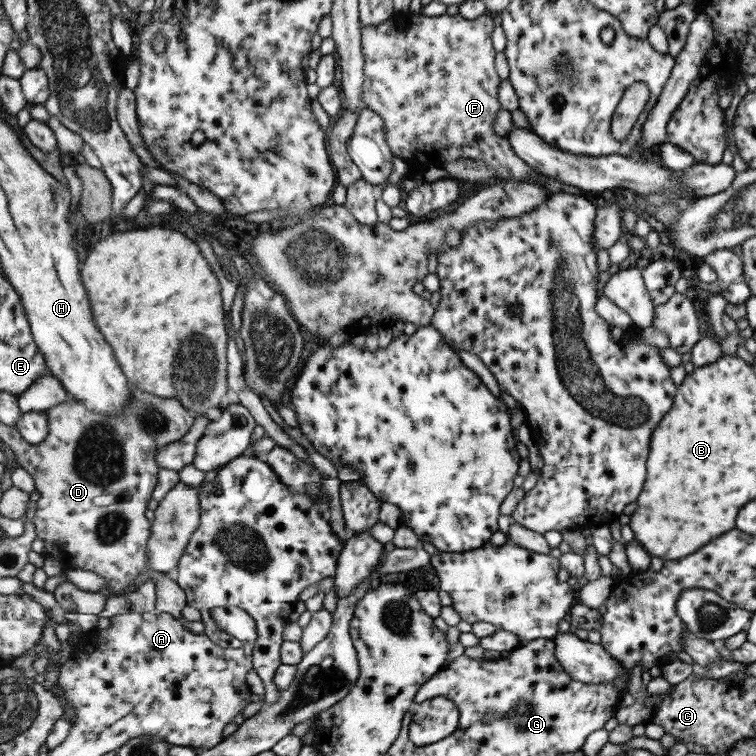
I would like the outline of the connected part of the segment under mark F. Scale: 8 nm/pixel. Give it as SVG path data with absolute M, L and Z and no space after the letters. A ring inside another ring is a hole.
M407 11L404 13L395 14L389 17L383 24L377 26L366 26L362 28L362 51L365 57L365 86L363 87L362 100L364 106L371 108L373 112L379 113L384 120L386 126L386 139L393 151L394 156L402 158L407 164L407 172L402 179L410 177L410 172L421 172L424 169L431 168L441 164L441 168L446 168L449 162L455 162L460 158L470 158L471 160L482 160L489 166L494 166L498 172L499 178L507 178L508 180L524 180L530 178L533 183L537 182L539 172L534 166L531 166L524 158L521 158L514 146L510 143L507 137L502 137L496 133L496 118L501 111L500 102L500 84L502 78L496 69L496 56L498 50L494 47L492 39L493 31L496 29L495 20L489 15L483 15L479 18L468 19L461 13L456 15L442 14L441 16L425 16L422 12L412 14Z

